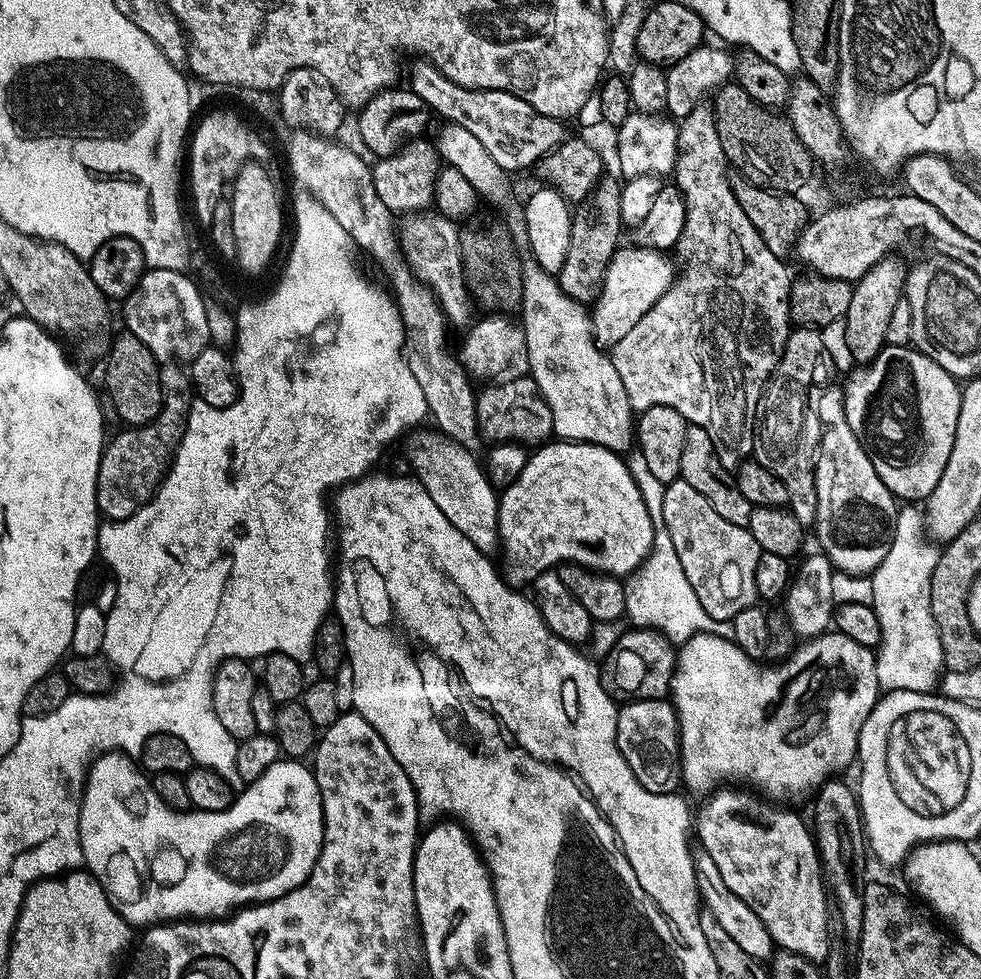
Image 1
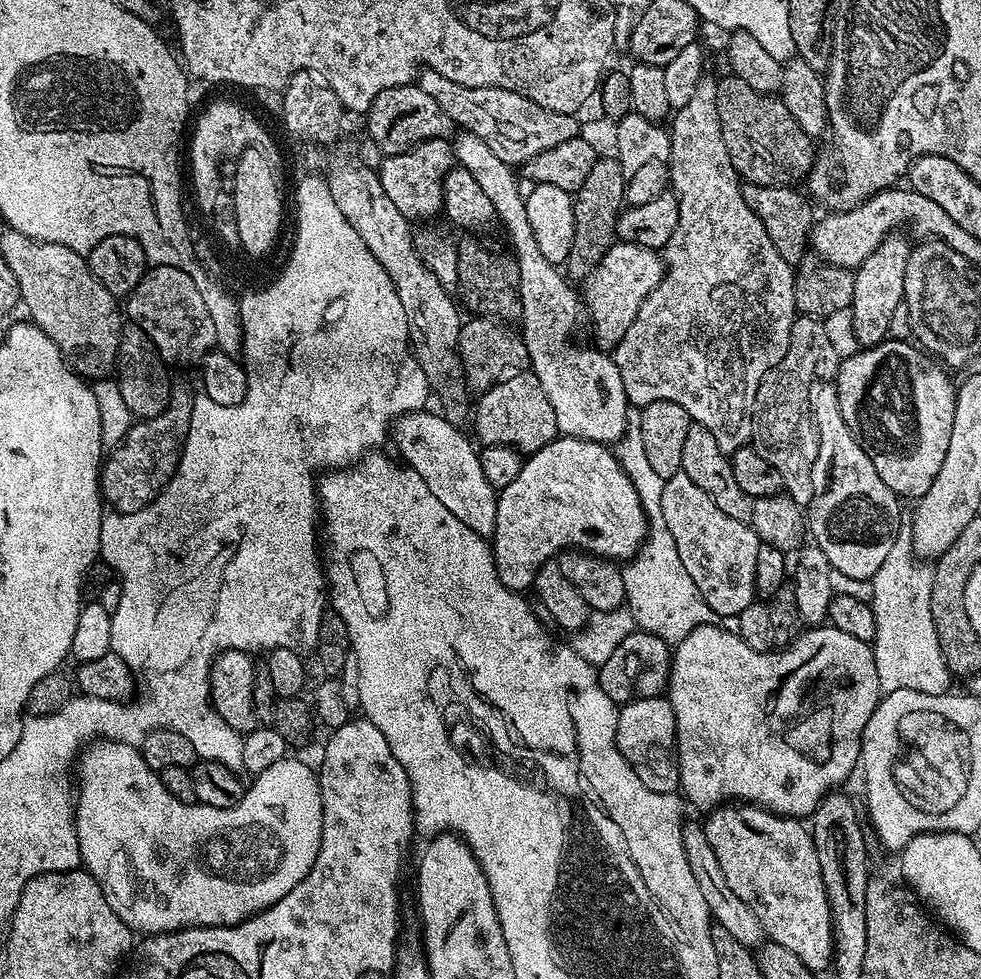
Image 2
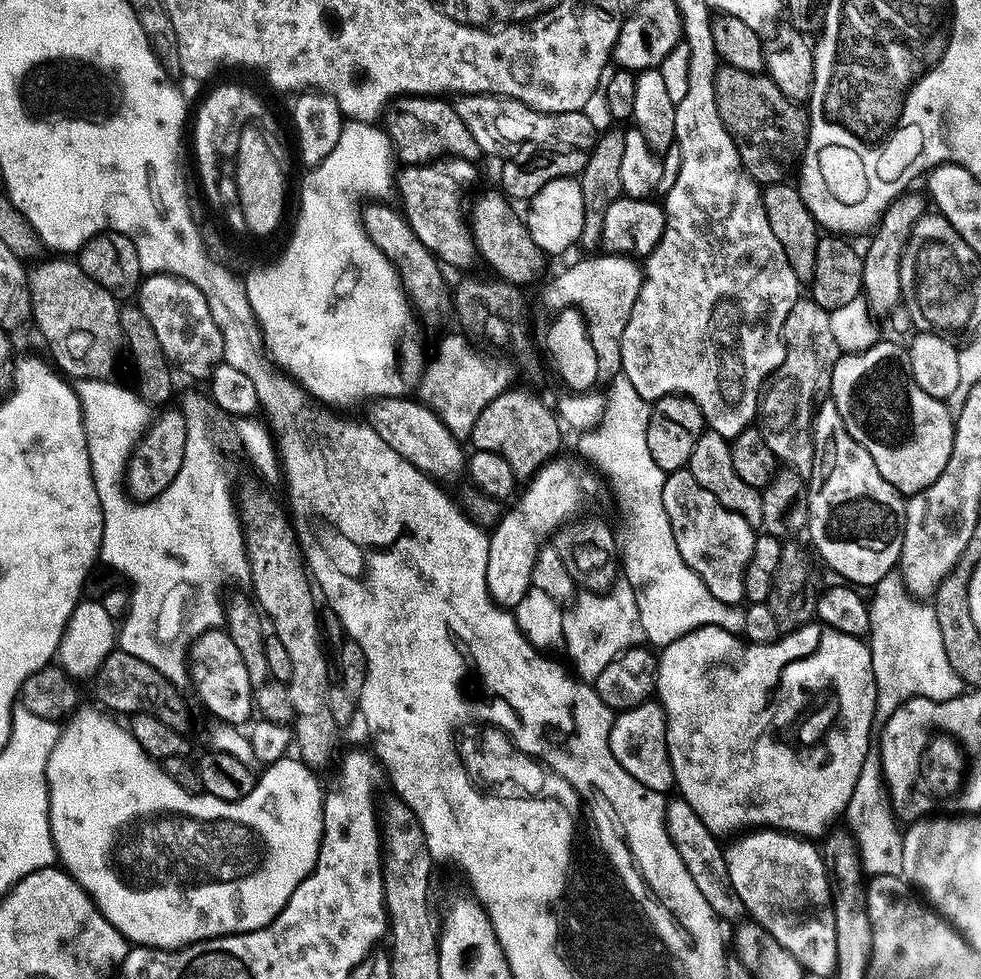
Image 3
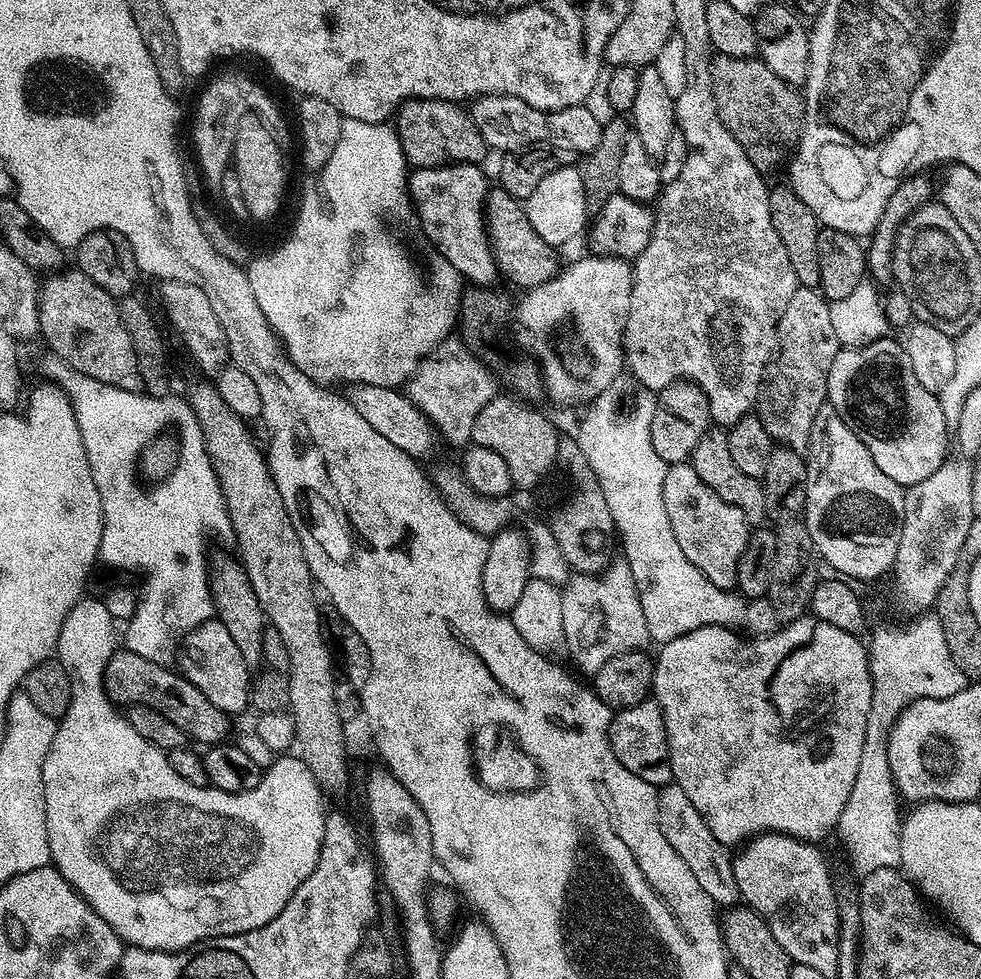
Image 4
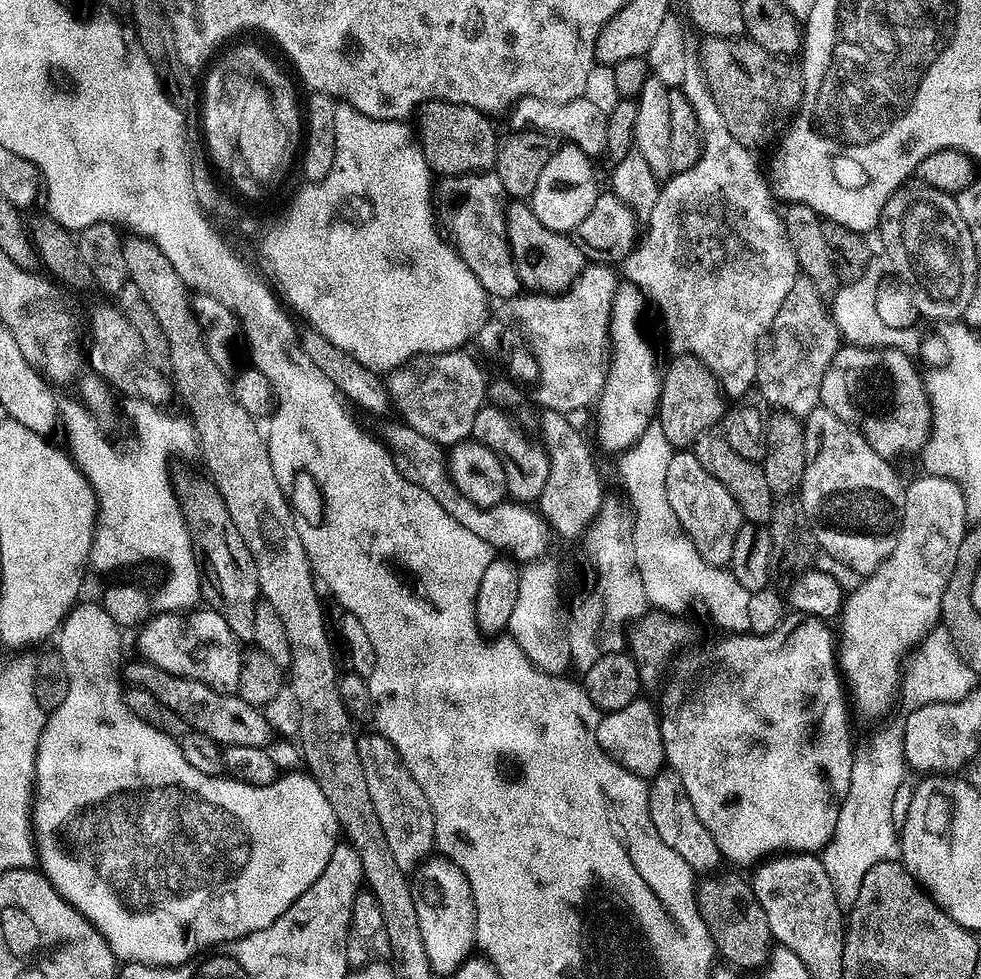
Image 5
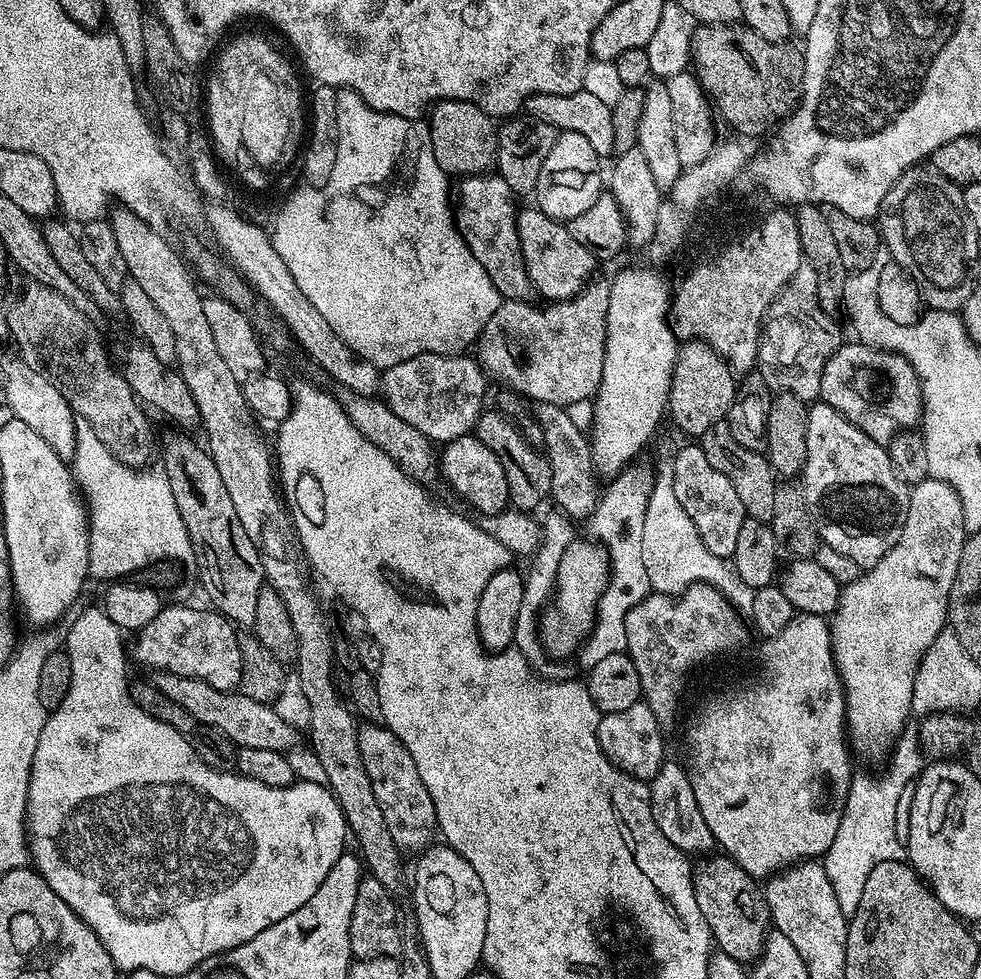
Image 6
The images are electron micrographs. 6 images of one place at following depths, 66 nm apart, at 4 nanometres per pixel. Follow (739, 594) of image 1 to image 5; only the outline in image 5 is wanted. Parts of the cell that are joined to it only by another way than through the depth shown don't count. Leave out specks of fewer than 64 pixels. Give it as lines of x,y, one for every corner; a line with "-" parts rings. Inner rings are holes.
673,451
670,467
666,470
666,498
670,502
670,510
678,518
680,528
702,559
715,568
731,565
734,538
742,523
738,502
734,502
726,486
722,486
722,482
711,476
702,462
698,462
695,451

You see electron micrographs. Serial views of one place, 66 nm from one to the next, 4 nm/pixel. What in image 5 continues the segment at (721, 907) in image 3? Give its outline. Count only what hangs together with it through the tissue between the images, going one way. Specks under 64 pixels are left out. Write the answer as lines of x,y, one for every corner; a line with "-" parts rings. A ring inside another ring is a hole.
666,768
659,775
653,777
649,783
648,794
650,818
664,844
668,845
670,850
677,852
686,861
686,866
690,866
693,872
712,874
710,872
722,864
718,844
714,841
712,832
700,819
697,805
690,802
676,772

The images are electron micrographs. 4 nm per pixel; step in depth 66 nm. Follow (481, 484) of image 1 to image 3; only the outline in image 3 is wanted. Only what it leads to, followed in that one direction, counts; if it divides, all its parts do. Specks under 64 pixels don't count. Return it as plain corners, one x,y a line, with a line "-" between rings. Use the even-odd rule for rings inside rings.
388,396
377,399
371,408
372,414
368,420
378,438
382,438
382,442
388,443
392,449
398,450
406,462
437,482
452,480
459,472
465,471
466,452
464,456
460,449
463,448
461,441
452,436
451,430
427,404
408,396

